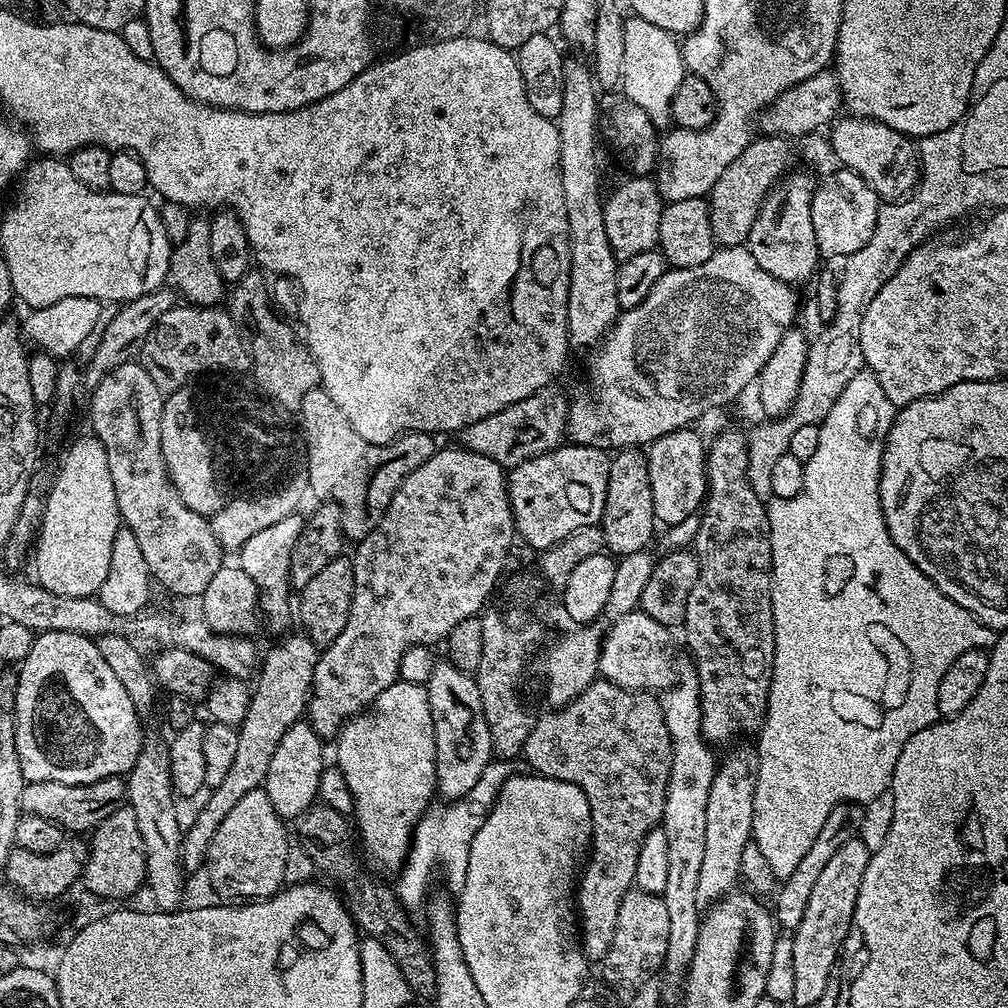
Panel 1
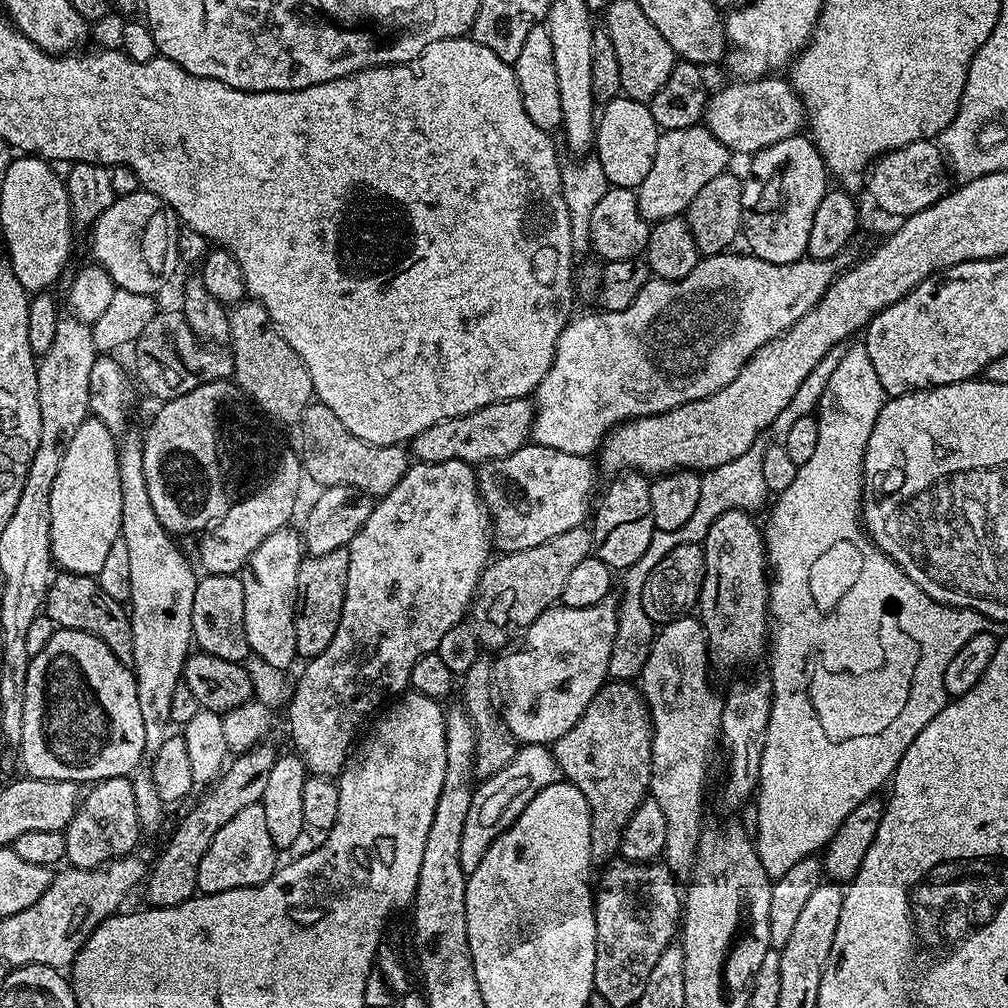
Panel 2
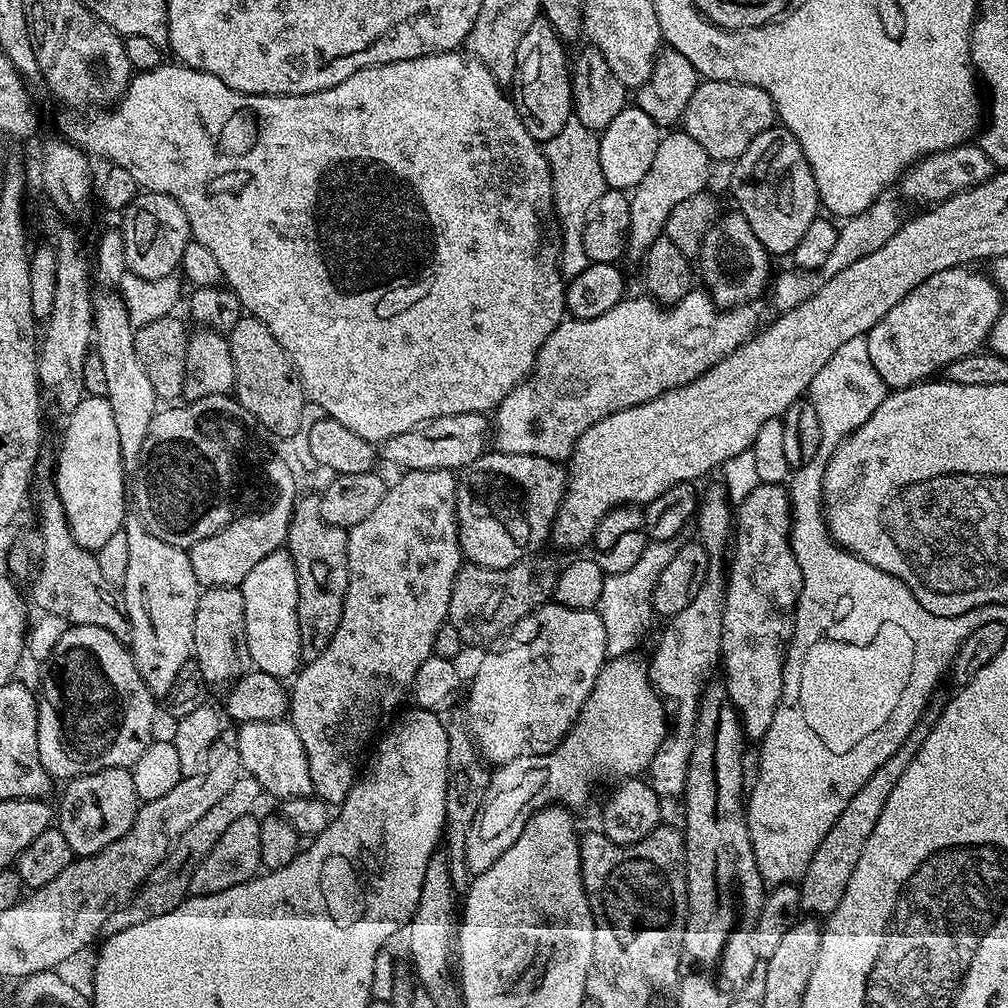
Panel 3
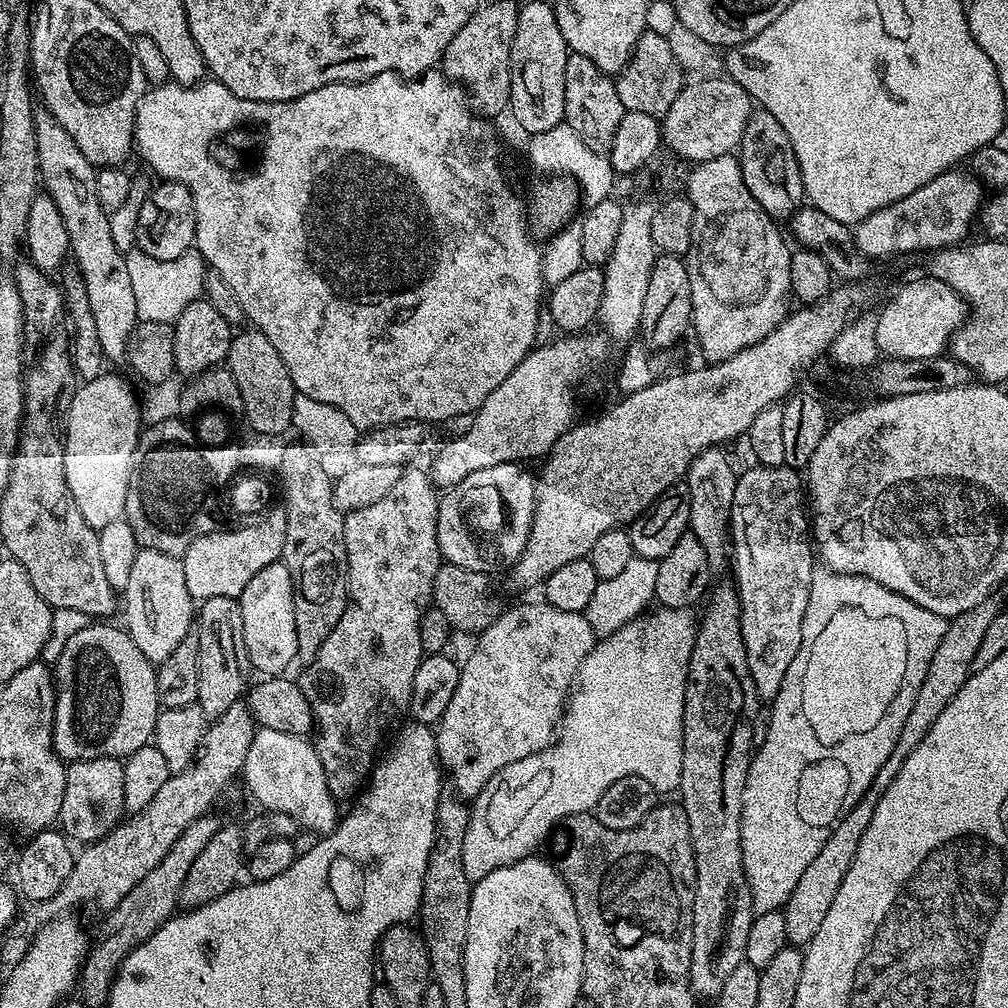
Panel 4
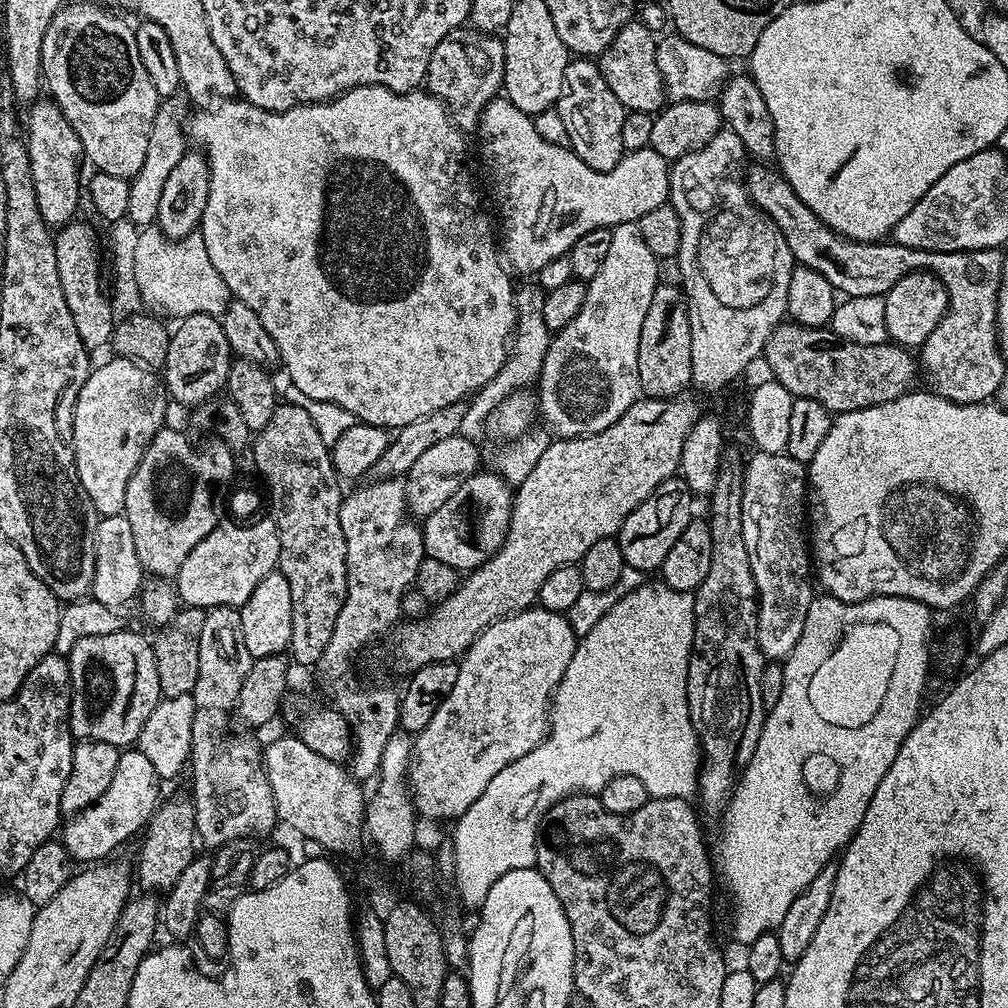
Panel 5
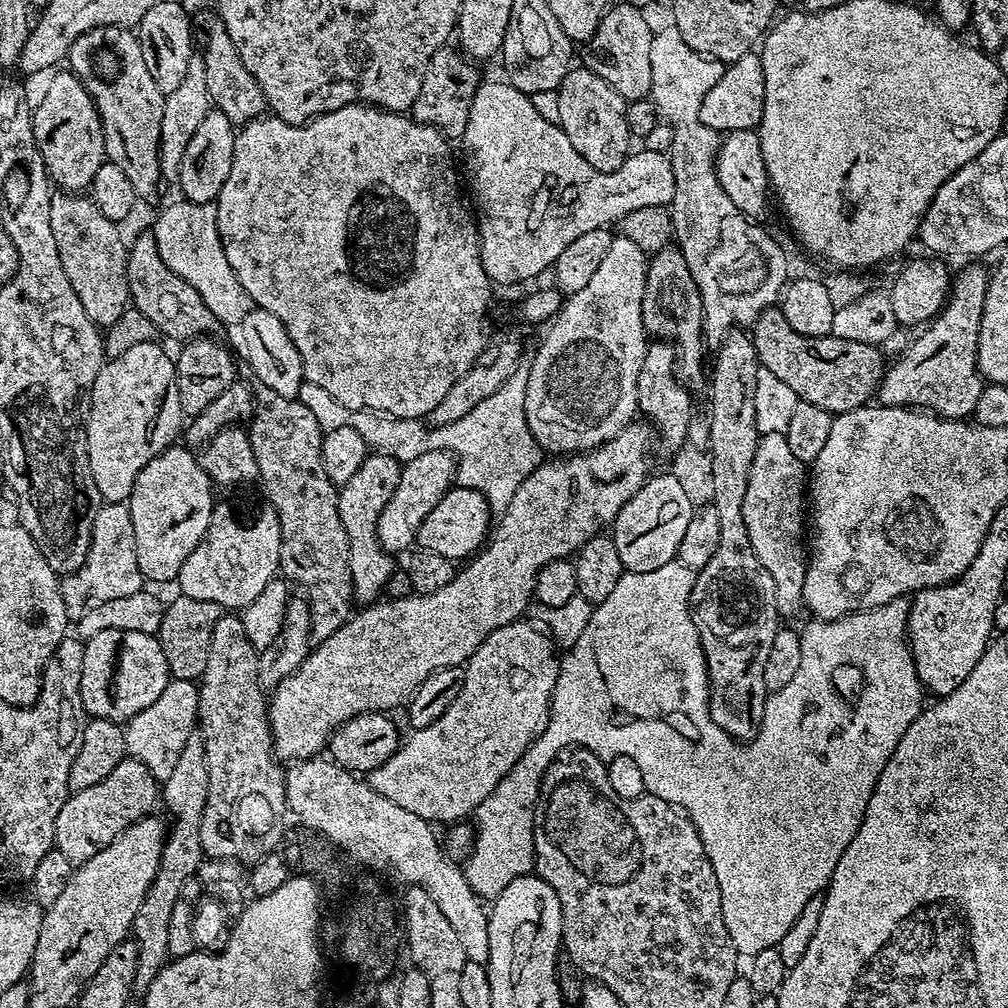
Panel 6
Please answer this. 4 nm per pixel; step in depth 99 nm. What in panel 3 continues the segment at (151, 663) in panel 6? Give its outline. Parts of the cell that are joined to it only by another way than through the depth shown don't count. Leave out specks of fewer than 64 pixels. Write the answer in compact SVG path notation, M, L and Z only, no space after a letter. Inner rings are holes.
M77 624L68 627L62 634L62 639L58 642L58 646L54 646L52 659L47 661L46 668L48 668L48 673L44 676L44 685L38 688L40 701L37 703L36 709L38 710L38 758L49 776L60 782L67 782L73 780L75 776L94 774L98 770L106 770L107 768L131 769L132 765L138 762L138 758L142 758L142 750L146 750L146 746L151 744L154 739L152 723L156 720L158 700L152 695L146 682L142 682L142 674L138 674L138 666L134 662L129 645L123 640L114 638L114 634L110 634L110 630L102 630L102 626Z

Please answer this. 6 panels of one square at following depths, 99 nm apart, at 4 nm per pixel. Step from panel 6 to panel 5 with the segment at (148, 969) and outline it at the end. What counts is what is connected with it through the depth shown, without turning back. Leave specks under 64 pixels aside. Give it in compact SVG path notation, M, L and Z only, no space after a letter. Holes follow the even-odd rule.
M188 798L167 800L165 799L157 807L156 813L152 815L152 819L148 821L148 826L142 833L144 845L140 848L140 865L137 866L135 875L138 877L139 887L141 884L144 887L141 889L148 894L167 892L174 886L174 882L178 882L182 870L186 870L186 866L190 866L190 862L198 855L197 849L192 849L198 844L194 818L196 805Z

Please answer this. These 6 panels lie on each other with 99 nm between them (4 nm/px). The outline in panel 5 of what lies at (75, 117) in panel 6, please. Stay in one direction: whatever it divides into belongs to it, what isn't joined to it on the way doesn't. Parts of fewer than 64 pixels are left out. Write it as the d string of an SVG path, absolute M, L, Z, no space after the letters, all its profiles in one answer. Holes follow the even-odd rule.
M40 98L27 109L26 143L30 154L30 174L34 178L34 194L38 198L38 210L49 226L63 226L73 219L76 207L82 200L82 176L80 164L84 150L74 126L66 120L66 114L51 98Z

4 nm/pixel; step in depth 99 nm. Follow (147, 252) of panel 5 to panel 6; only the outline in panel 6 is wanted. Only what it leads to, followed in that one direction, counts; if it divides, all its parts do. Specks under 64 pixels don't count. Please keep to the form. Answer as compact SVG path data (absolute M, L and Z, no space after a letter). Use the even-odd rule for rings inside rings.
M177 201L164 210L162 208L153 224L152 233L158 252L166 266L200 294L221 325L235 326L254 305L226 259L218 234L215 203Z

